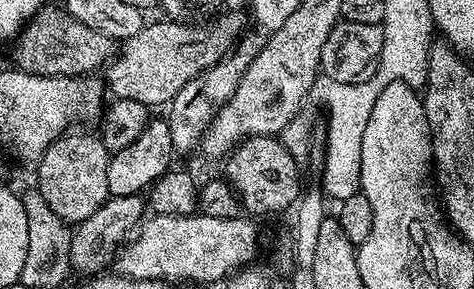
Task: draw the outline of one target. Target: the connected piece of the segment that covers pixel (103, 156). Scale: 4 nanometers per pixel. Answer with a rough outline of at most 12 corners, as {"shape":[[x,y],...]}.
{"shape":[[81,128],[42,153],[35,186],[55,216],[87,220],[109,199],[111,153]]}

